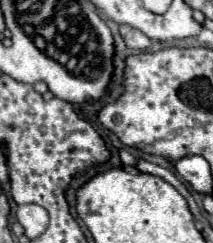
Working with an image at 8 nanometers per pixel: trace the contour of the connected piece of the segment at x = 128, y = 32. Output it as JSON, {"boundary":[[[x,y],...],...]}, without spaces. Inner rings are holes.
{"boundary":[[[120,25],[120,35],[122,35],[124,43],[132,49],[148,49],[152,45],[152,41],[142,31],[138,31],[130,25]]]}

